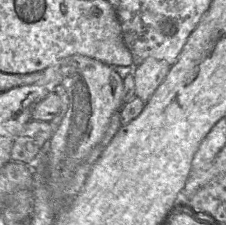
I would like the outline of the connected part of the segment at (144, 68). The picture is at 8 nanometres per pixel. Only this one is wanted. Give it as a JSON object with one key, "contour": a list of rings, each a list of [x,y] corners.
{"contour":[[[146,58],[133,70],[136,96],[147,102],[163,82],[171,66],[164,60]]]}

